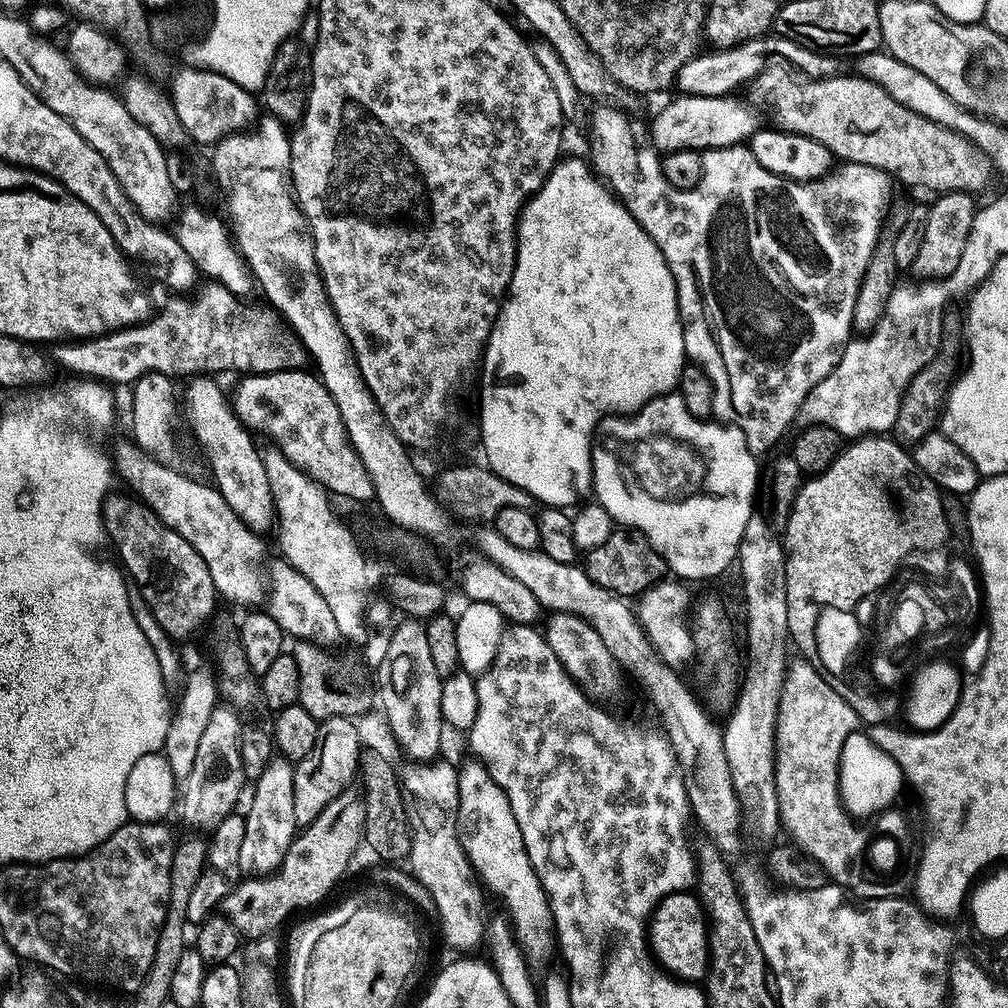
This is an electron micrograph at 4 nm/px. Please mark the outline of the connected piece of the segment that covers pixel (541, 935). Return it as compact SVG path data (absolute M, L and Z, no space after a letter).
M469 758L464 765L459 765L458 771L456 833L462 850L481 885L504 903L511 929L529 965L544 964L558 948L552 923L552 907L530 862L530 854L526 854L526 842L522 842L522 830L518 830L518 818L514 818L510 798L506 798L502 786L494 782L486 766L479 760Z

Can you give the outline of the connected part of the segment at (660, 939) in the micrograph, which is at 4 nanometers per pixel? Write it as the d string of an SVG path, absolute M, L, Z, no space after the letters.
M691 891L671 892L661 898L646 925L648 947L665 972L681 982L700 982L708 974L708 925L704 907Z

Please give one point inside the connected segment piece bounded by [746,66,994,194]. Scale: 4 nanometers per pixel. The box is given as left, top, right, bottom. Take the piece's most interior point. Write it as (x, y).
(856, 120)

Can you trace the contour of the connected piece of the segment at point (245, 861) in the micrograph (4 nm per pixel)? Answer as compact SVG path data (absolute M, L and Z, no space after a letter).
M273 758L265 766L261 776L254 780L256 789L252 792L248 810L243 813L246 834L243 835L242 850L239 851L241 870L245 877L273 875L298 835L298 825L294 818L293 771L293 765L289 761Z

